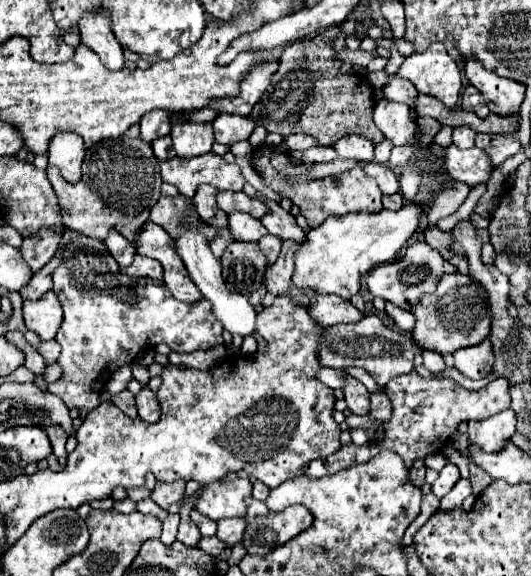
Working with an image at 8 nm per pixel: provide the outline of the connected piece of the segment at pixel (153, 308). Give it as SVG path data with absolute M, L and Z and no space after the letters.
M82 236L82 238L68 242L62 248L62 264L52 272L52 280L54 280L52 290L56 292L58 300L62 304L62 310L64 310L64 322L55 337L56 342L62 346L62 354L57 362L64 368L64 374L58 382L46 386L50 393L60 396L68 408L82 408L80 418L84 418L92 408L96 408L100 404L98 398L100 398L108 378L112 376L112 372L116 372L122 364L134 362L138 358L138 354L146 352L148 348L154 348L158 344L168 344L170 350L174 350L174 352L190 354L194 350L208 350L212 346L224 344L224 340L222 340L224 328L216 320L216 316L212 312L212 304L206 298L202 298L202 302L198 302L194 306L186 306L186 304L180 304L178 300L174 300L162 282L154 282L150 278L130 282L130 278L124 274L116 276L118 278L116 284L110 280L110 284L112 284L110 292L94 288L92 286L94 278L90 278L90 276L94 276L96 272L94 270L90 272L92 266L88 264L90 256L86 252L90 252L90 254L100 252L96 238Z

